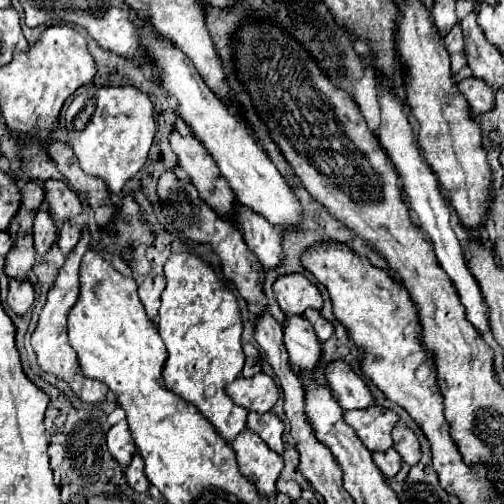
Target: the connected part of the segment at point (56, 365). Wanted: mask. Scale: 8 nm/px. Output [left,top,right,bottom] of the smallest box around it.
[31,236,107,404]

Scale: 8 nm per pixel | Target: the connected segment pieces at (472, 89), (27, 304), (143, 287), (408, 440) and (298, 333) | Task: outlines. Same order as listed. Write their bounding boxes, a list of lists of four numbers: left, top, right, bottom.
[[457,78,495,116],[7,280,35,316],[139,276,165,322],[393,424,421,466],[283,316,321,372]]

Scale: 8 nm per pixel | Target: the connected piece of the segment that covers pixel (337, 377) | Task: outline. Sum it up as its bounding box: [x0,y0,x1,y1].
[325,360,373,410]

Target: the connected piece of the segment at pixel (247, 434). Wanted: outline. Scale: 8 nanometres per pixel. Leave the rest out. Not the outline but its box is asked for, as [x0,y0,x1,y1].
[231,430,283,500]

